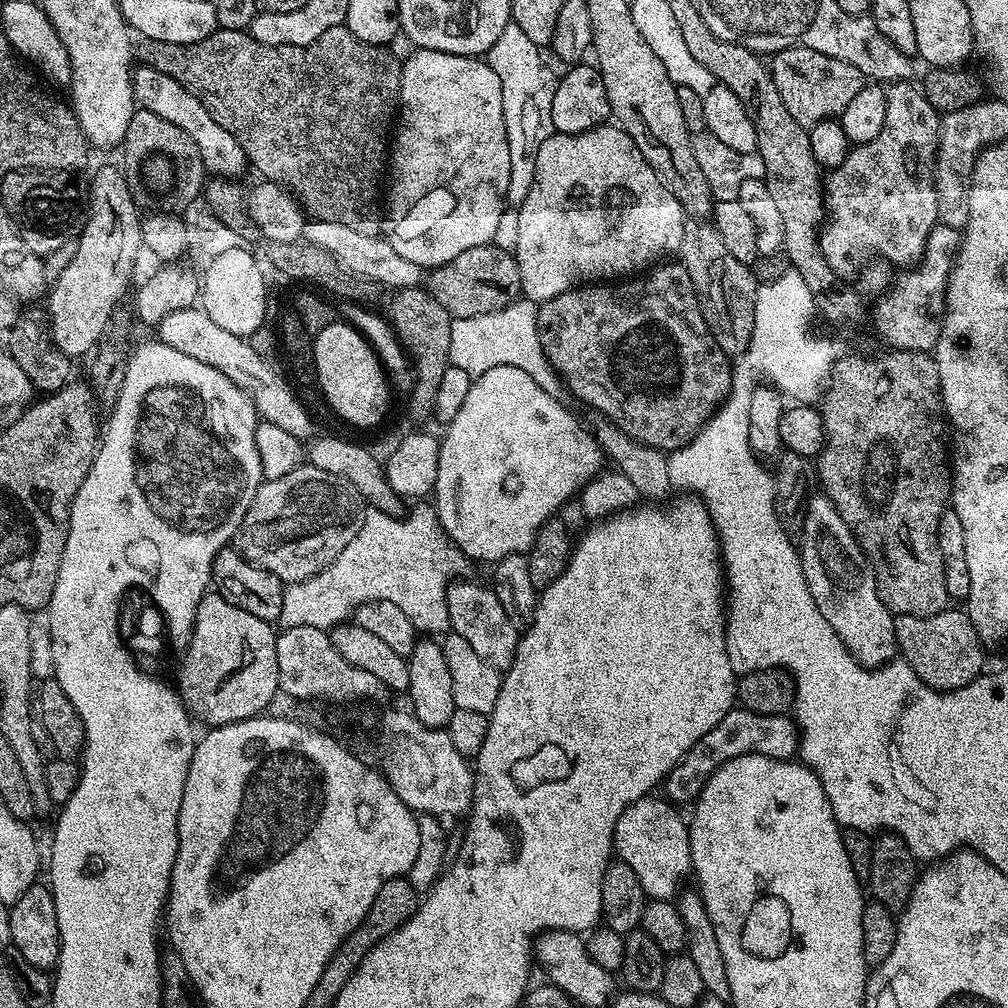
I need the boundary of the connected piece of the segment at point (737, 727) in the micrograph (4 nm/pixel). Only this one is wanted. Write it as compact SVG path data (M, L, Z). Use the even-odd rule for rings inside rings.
M734 706L714 726L714 730L706 730L694 746L673 766L663 781L663 795L677 805L695 801L704 784L716 769L721 768L728 760L736 756L772 756L775 760L791 760L797 755L800 747L800 734L795 719L791 715L762 714L752 712L743 706ZM677 800L677 801L676 801ZM680 803L680 804L679 804Z

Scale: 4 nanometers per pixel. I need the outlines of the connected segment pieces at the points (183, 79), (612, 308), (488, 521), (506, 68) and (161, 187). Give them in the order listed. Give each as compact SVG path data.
M339 24L330 30L326 30L326 34L318 34L318 38L314 38L314 42L310 42L306 46L290 46L289 44L283 44L282 46L266 46L262 42L258 42L254 39L247 31L235 32L234 30L226 30L225 28L217 28L215 32L211 32L206 38L202 38L202 42L194 42L193 44L175 44L174 42L162 42L161 40L141 39L139 43L135 45L134 56L143 67L153 68L162 74L167 74L169 78L174 78L180 83L183 88L190 90L190 94L194 94L194 98L198 98L198 102L202 102L202 106L206 106L206 110L210 110L214 122L218 122L218 126L222 126L240 143L245 156L248 157L249 165L251 165L253 169L256 167L257 170L264 175L261 177L263 177L267 183L277 184L285 188L286 191L300 203L300 207L304 209L305 213L307 213L311 219L321 220L322 222L342 222L342 226L350 226L350 230L355 230L358 234L380 236L382 232L382 180L379 180L379 176L382 176L386 168L386 157L390 152L390 129L393 127L394 117L398 112L398 101L400 98L400 69L402 67L402 60L401 57L396 57L395 54L391 52L392 50L391 47L381 46L379 44L364 44L347 26Z
M679 262L664 263L657 263L631 282L593 282L587 286L572 288L569 292L563 292L554 298L543 301L536 313L536 325L544 356L551 364L552 371L560 377L565 389L568 387L582 403L597 408L604 415L601 417L605 421L622 429L630 439L651 448L659 448L661 452L667 454L676 451L677 448L687 448L688 443L698 435L704 423L723 404L724 399L732 390L732 364L729 357L725 356L723 350L718 346L718 342L712 337L712 330L704 317L701 297L696 295L696 288L692 285L690 274Z
M494 366L494 370L486 370L481 376L473 379L470 394L466 394L466 402L462 402L462 410L458 410L452 423L447 425L445 432L448 433L440 440L440 457L438 458L437 480L434 489L434 499L436 498L434 511L445 536L463 555L465 552L470 559L495 562L504 556L509 556L511 552L527 553L528 549L532 547L537 530L546 521L553 519L559 513L560 507L567 500L573 499L584 485L593 480L596 473L605 467L604 449L597 442L595 435L589 429L587 432L582 428L575 418L555 400L556 398L553 393L542 390L542 386L538 386L538 382L534 382L534 378L530 378L530 374L526 374L526 370L518 370L514 366Z
M509 22L506 30L498 34L498 42L494 42L494 46L490 46L486 53L489 66L494 74L498 74L498 82L502 82L506 142L510 142L510 186L507 203L516 210L522 206L526 194L530 194L530 186L534 186L534 170L542 142L554 135L552 107L558 76L544 65L540 52L541 45L530 42L530 38L522 34L517 24Z
M140 108L133 111L130 126L126 126L122 151L124 151L122 171L128 180L132 197L136 200L137 209L147 210L149 213L180 214L183 213L183 208L188 208L195 202L196 195L199 197L205 191L206 169L202 162L202 154L198 146L194 146L190 134L174 126L174 122L166 122L166 118L158 118L158 114L150 114L150 110Z

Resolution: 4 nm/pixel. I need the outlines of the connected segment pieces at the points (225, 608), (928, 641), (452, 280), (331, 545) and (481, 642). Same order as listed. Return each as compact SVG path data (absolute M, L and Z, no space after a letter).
M209 590L198 602L192 636L183 653L178 695L184 707L204 726L250 720L267 709L280 691L277 629L232 603L219 591Z
M945 610L933 616L896 616L894 619L894 634L899 655L922 678L926 686L936 689L941 694L953 694L959 688L965 688L971 680L985 671L984 652L985 645L980 643L980 636L967 611L952 612Z
M495 244L474 246L474 250L462 250L458 258L431 269L426 276L426 287L431 296L438 298L442 306L458 320L469 320L482 314L497 312L521 295L520 271L512 252Z
M308 462L290 470L290 474L282 474L282 478L261 483L254 494L254 502L250 502L250 510L246 510L244 521L240 523L238 551L253 564L277 576L285 585L297 584L326 570L330 562L334 562L334 558L338 558L338 554L350 546L350 538L354 538L354 534L358 534L364 525L365 511L366 504L360 492L346 478L316 469Z
M468 580L449 583L446 594L448 623L451 631L466 638L471 648L485 662L490 662L490 666L507 670L514 662L521 633L512 625L510 618L506 618L506 610L502 610L502 602L498 602L495 591L487 583L484 584L471 584Z

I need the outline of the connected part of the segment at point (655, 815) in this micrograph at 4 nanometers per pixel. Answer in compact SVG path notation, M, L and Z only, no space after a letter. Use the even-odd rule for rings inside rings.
M651 795L644 796L622 810L614 826L612 843L619 863L630 866L630 870L638 874L638 882L642 882L645 897L672 900L681 887L680 879L692 872L689 825L667 799L652 799Z

